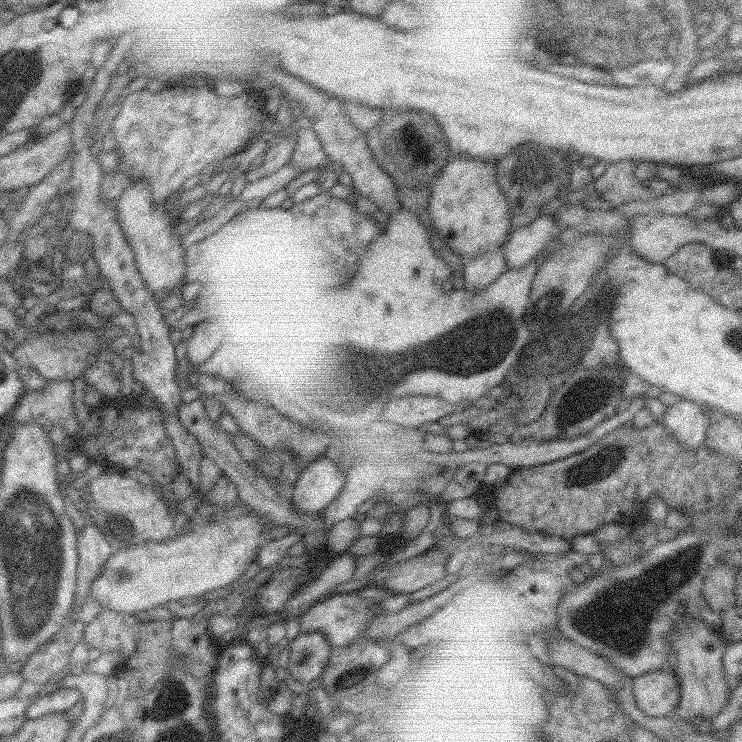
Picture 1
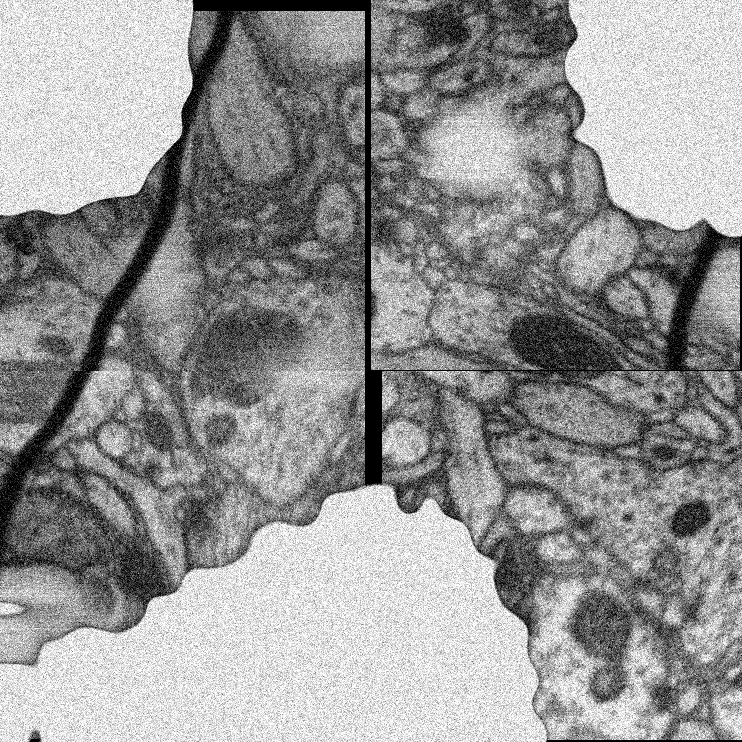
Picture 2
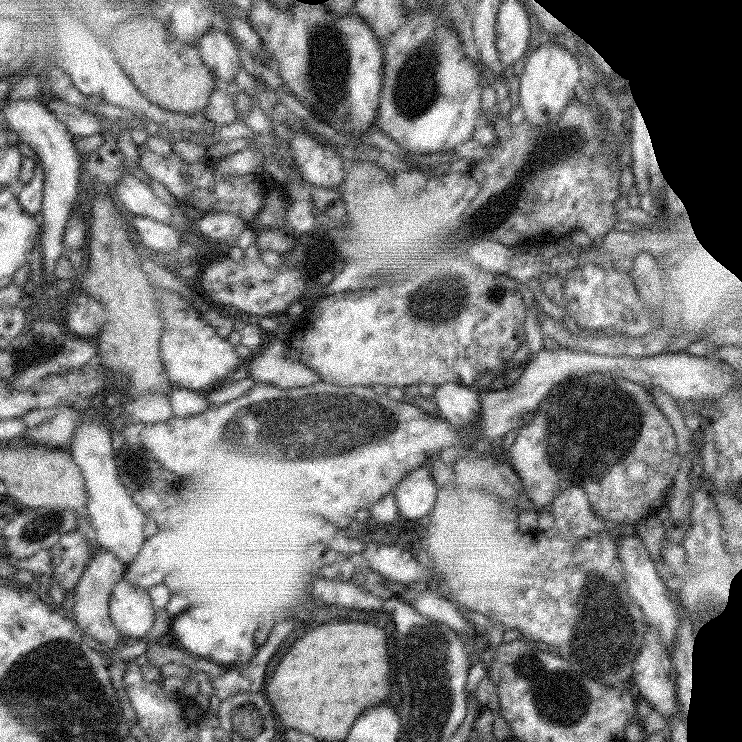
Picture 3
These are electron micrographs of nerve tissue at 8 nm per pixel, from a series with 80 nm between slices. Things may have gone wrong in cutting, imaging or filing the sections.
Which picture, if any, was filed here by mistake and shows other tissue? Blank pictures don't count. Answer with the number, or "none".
1

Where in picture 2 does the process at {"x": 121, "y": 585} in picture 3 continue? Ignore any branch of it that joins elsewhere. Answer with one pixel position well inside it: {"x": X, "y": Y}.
{"x": 626, "y": 301}

